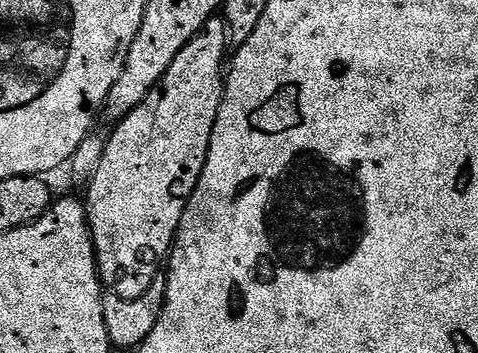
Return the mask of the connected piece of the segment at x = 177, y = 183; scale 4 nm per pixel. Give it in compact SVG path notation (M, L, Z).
M226 18L205 21L199 34L185 45L185 49L181 49L181 53L177 53L173 65L165 69L165 77L157 81L153 93L149 93L149 97L145 97L145 101L141 101L141 105L137 105L137 109L130 111L120 123L114 124L112 131L115 132L109 135L105 145L105 157L101 157L101 165L97 165L90 183L86 184L87 226L91 228L99 277L108 288L115 287L116 296L135 299L145 293L168 262L175 234L179 232L181 217L187 208L186 199L193 193L205 169L213 125L223 100L227 47L229 28Z

